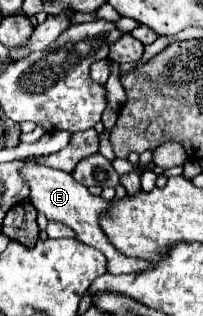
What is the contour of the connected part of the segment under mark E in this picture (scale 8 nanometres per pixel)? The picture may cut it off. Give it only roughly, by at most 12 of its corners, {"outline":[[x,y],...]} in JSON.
{"outline":[[26,157],[20,169],[36,211],[102,251],[108,273],[148,269],[106,241],[94,197],[70,173]]}

